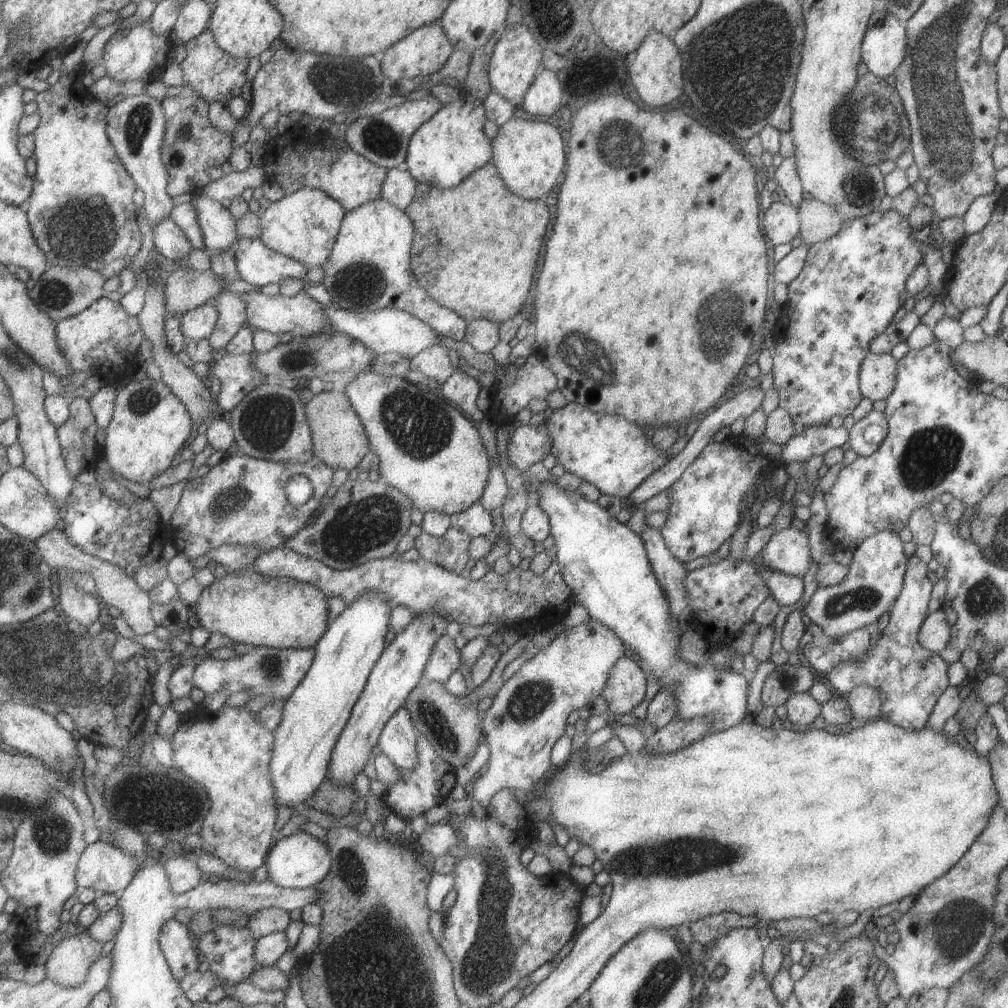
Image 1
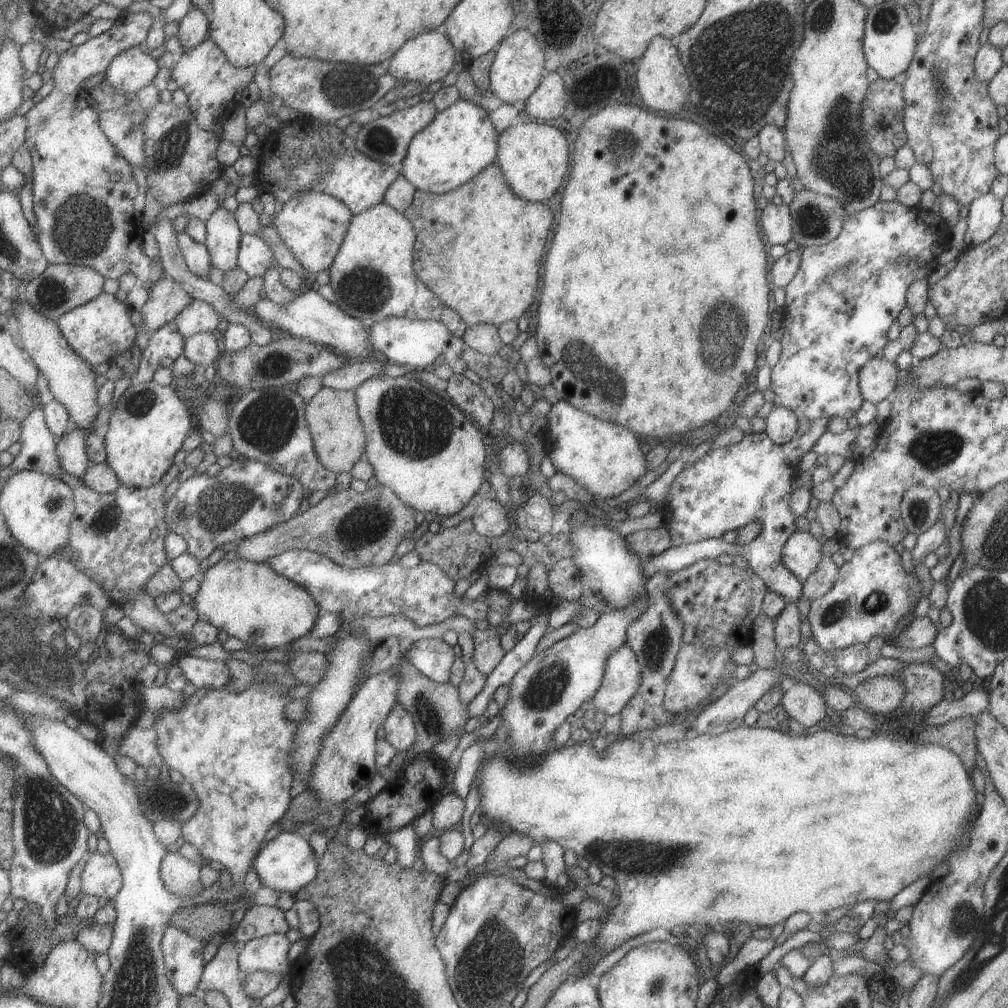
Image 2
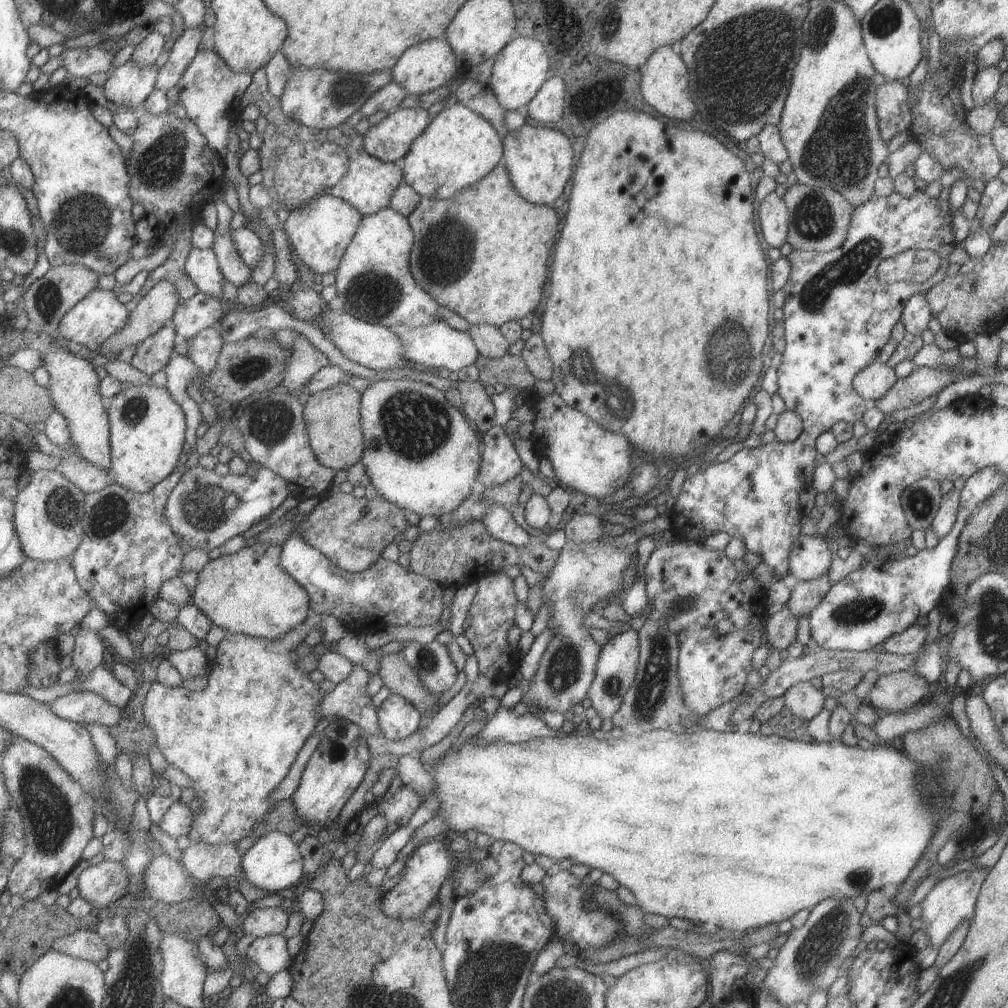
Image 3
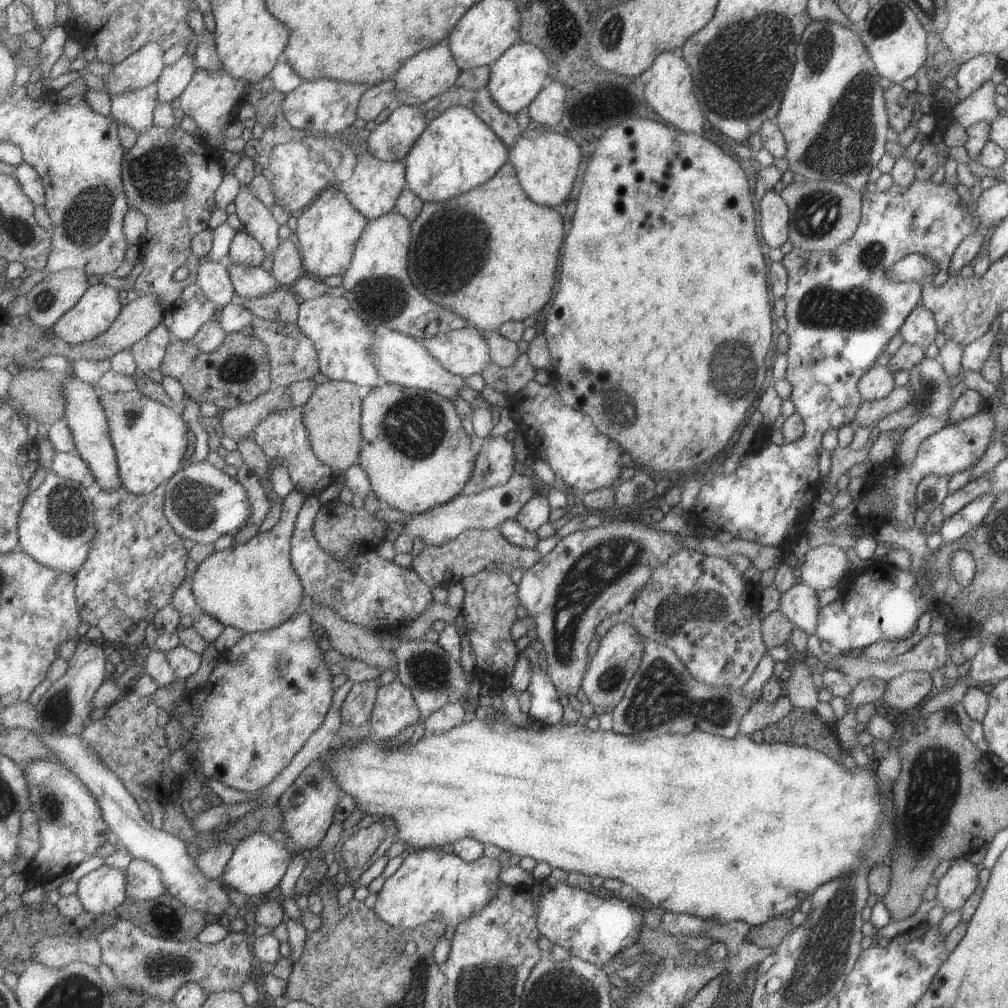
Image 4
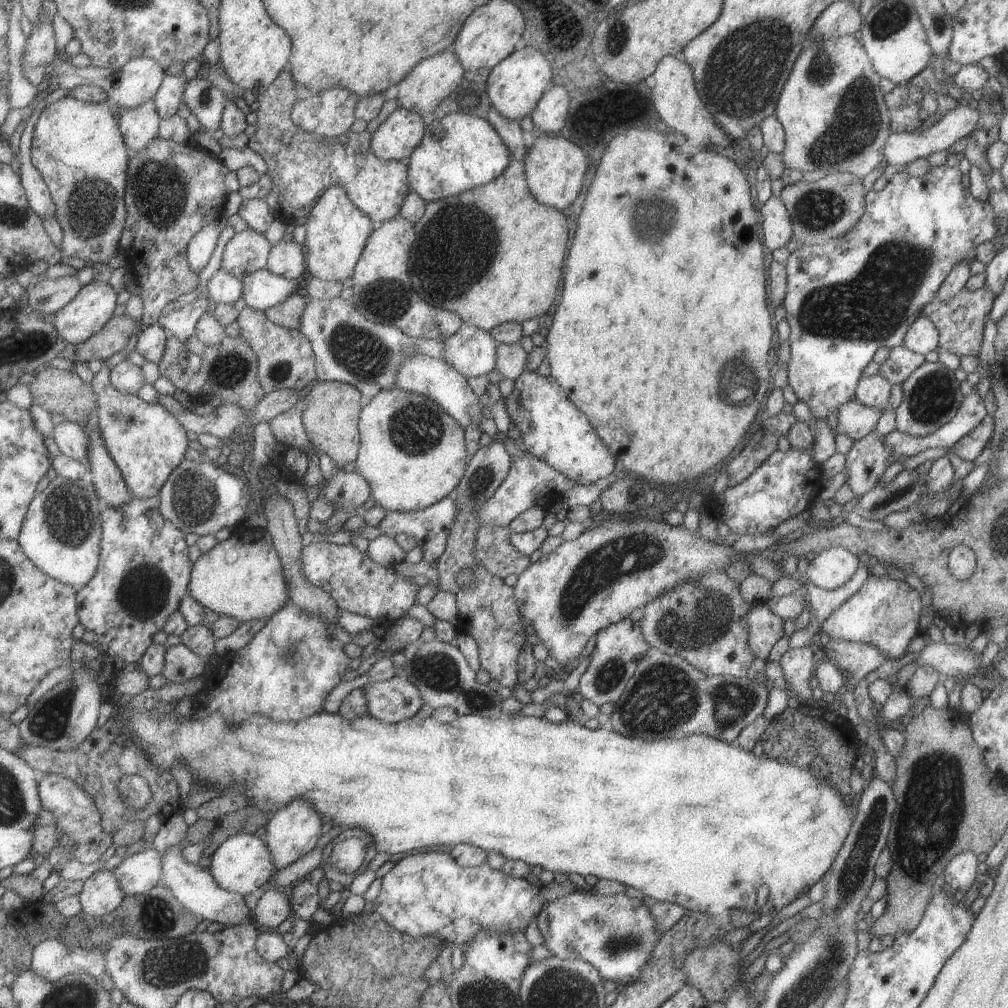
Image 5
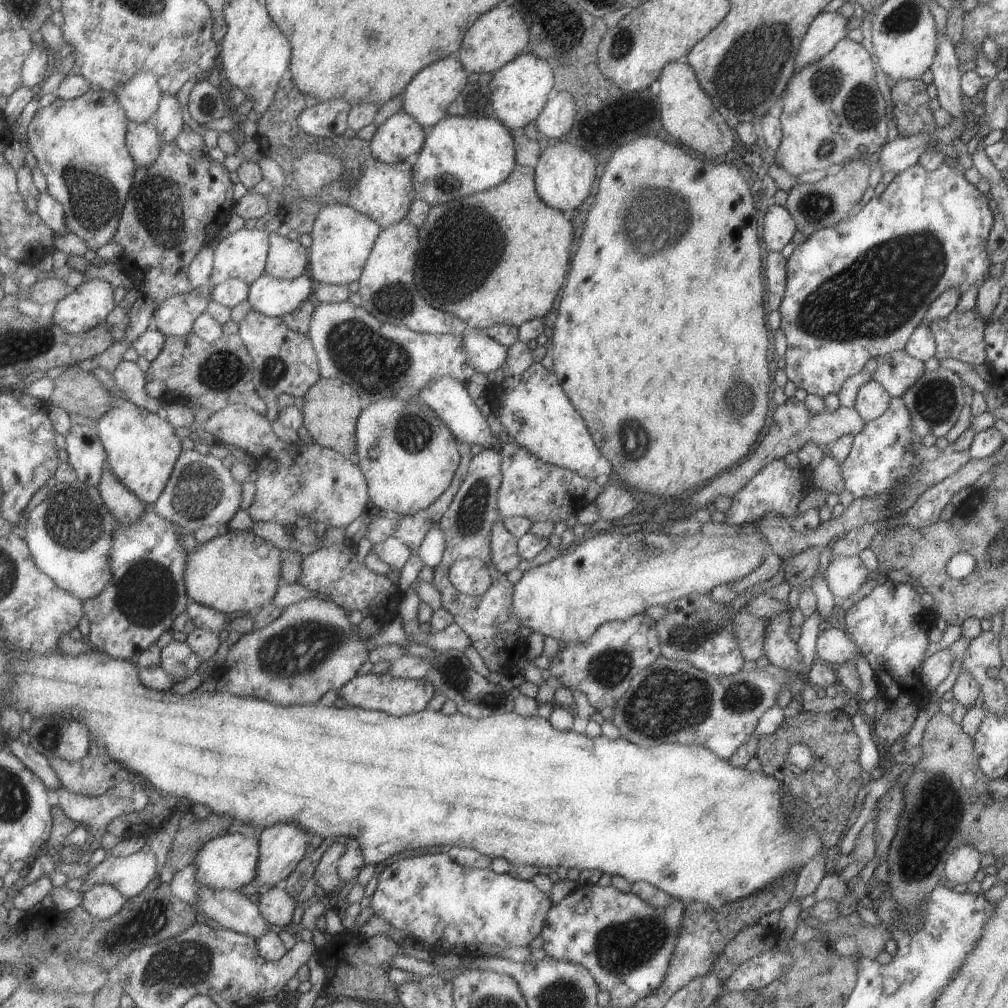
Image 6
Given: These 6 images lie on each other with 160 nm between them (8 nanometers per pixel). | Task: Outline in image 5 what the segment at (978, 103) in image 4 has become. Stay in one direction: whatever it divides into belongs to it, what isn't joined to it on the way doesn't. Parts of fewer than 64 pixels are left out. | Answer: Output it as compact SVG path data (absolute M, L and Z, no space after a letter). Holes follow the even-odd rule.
M960 103L958 107L943 114L929 128L921 131L893 133L886 138L884 144L884 160L896 168L900 169L906 164L917 160L919 157L929 156L931 153L947 150L957 139L966 137L975 126L978 119L978 112L975 110L976 104Z

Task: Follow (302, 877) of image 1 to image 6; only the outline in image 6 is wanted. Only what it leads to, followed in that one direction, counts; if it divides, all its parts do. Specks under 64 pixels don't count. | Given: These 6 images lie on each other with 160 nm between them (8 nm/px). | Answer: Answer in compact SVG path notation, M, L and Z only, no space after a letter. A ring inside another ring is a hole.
M228 833L211 840L195 857L197 866L197 881L217 890L241 891L256 881L259 876L261 848L258 835Z

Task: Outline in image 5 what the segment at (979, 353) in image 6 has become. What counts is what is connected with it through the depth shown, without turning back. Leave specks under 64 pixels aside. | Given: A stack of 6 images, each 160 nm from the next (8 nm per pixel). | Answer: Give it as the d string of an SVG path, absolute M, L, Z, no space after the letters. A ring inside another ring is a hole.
M963 287L956 295L946 301L940 301L935 296L925 304L922 308L922 315L931 319L938 332L937 354L938 351L945 350L945 352L955 354L958 358L960 356L978 356L983 322L990 315L994 298L985 287L974 291Z

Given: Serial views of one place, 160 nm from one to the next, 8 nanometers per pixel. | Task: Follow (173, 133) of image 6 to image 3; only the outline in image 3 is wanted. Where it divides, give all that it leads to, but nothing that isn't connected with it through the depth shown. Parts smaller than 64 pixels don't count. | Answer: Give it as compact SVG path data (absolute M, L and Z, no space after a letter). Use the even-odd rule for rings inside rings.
M207 24L184 29L184 34L174 42L167 62L158 70L157 88L164 91L177 88L180 78L199 54L206 28Z

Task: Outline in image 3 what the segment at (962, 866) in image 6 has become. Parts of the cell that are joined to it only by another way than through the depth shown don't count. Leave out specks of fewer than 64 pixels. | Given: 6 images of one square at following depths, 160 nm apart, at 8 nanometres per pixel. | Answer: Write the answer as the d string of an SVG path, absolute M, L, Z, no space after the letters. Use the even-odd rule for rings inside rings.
M985 868L953 873L937 881L930 892L924 896L921 901L921 919L924 920L921 928L925 930L925 934L929 937L929 944L933 948L938 948L950 936L952 928L955 928L961 919L971 918L981 883L985 877Z

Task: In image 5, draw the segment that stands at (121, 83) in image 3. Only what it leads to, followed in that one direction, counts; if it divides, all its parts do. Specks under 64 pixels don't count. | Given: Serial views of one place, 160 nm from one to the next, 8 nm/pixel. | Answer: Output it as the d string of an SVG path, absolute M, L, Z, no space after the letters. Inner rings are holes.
M150 100L136 109L122 107L121 128L126 145L132 153L147 148L160 134L162 118L155 100Z

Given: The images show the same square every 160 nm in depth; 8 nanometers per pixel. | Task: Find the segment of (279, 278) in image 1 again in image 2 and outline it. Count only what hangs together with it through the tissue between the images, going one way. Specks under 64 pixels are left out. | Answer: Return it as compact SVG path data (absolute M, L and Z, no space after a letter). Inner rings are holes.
M244 233L240 247L239 267L250 278L265 278L267 271L277 265L273 247L263 238L251 233Z

